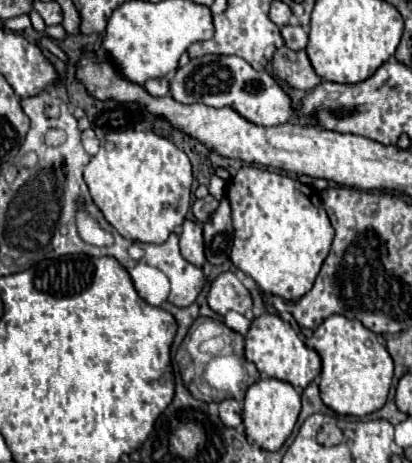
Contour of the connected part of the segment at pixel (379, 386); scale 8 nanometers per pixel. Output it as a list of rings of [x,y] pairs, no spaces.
[[[332,315],[318,329],[314,329],[306,345],[316,349],[322,359],[320,385],[318,385],[320,399],[334,413],[364,417],[368,413],[378,411],[386,403],[392,383],[394,363],[386,347],[378,343],[378,335],[366,329],[360,321],[346,319],[342,315]]]

